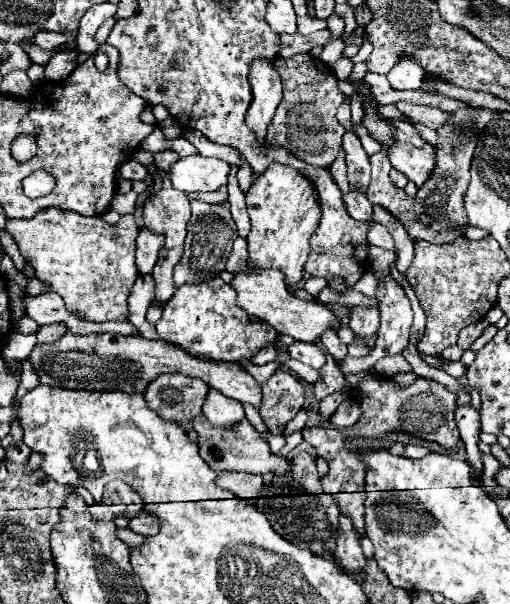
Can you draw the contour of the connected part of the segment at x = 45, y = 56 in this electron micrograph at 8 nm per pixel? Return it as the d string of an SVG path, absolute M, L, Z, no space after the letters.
M31 45L31 47L25 47L25 51L29 53L29 57L37 63L37 65L47 65L47 61L51 59L51 57L55 57L55 53L57 51L65 51L67 47L61 47L61 49L51 49L51 51L43 51L41 47L37 47L37 45Z

